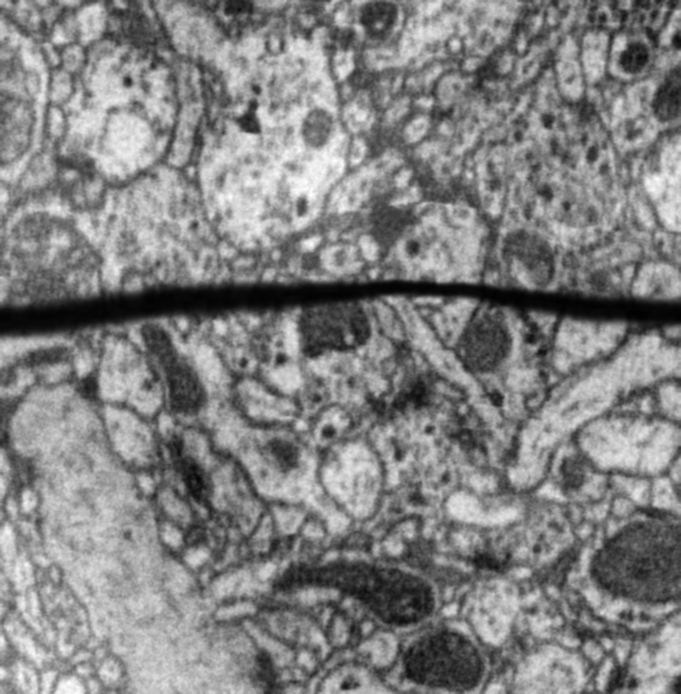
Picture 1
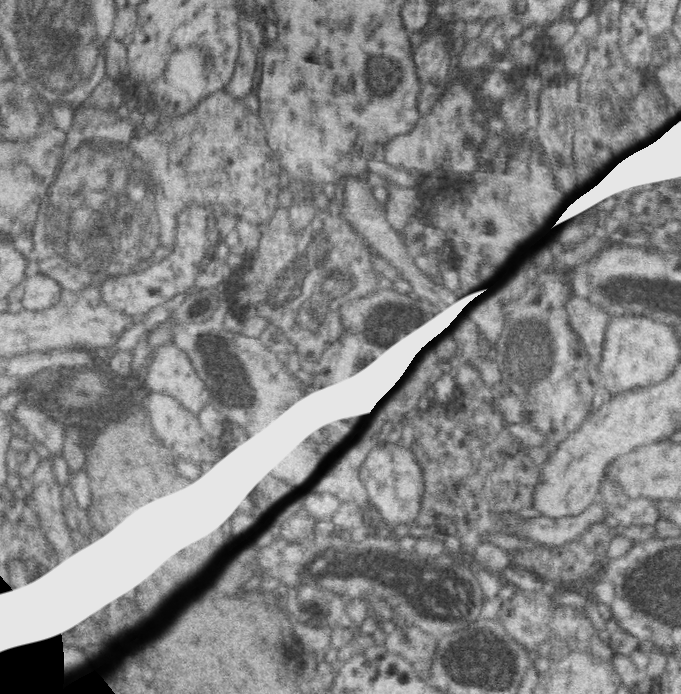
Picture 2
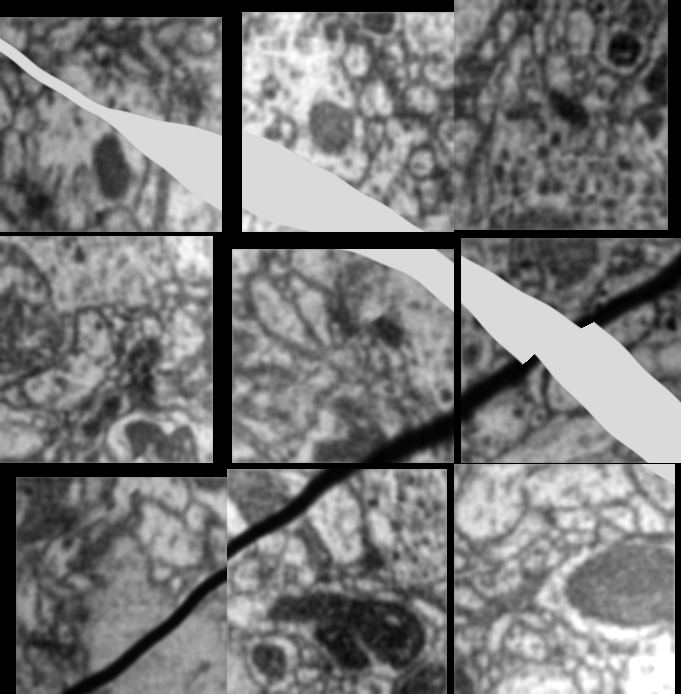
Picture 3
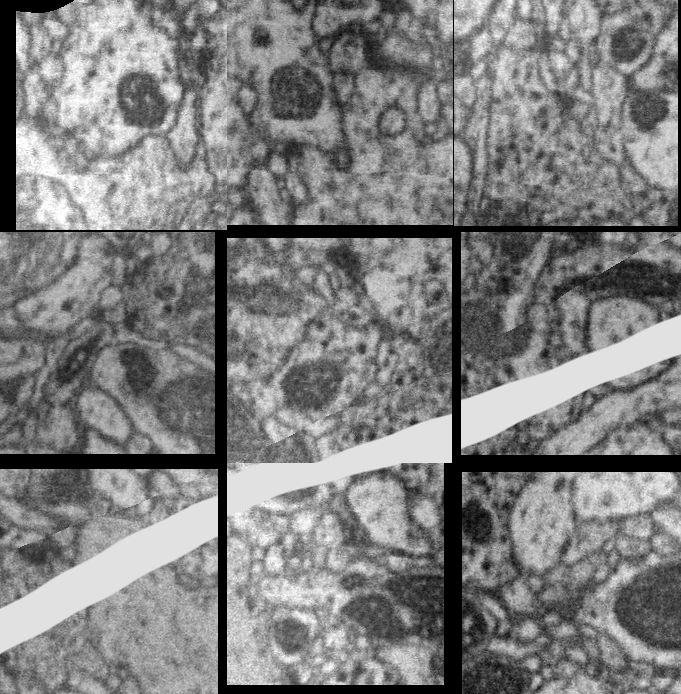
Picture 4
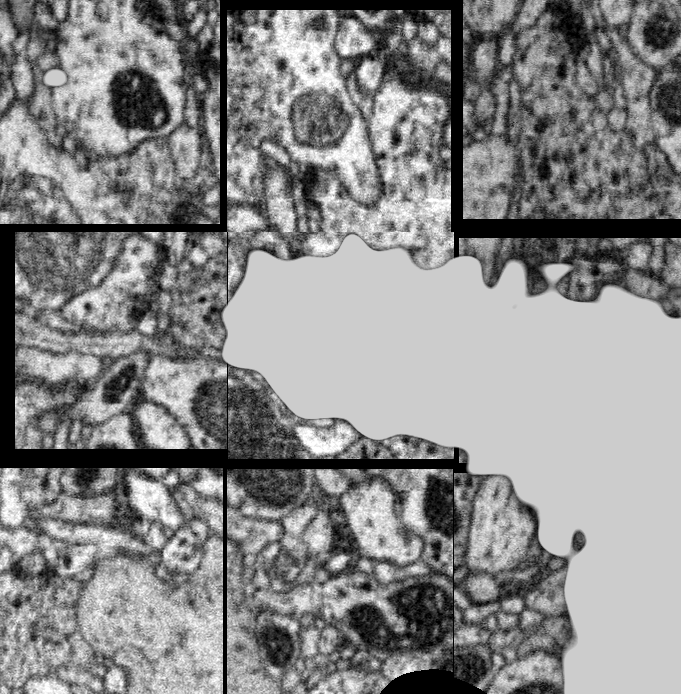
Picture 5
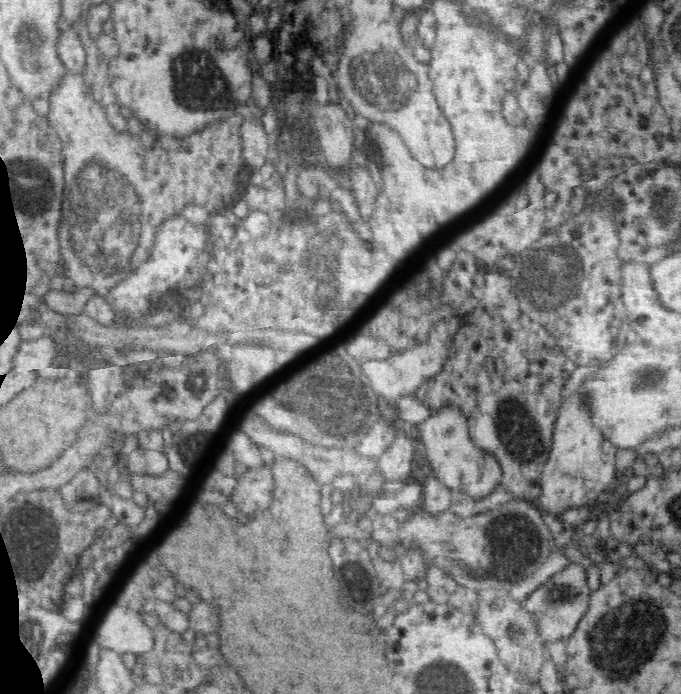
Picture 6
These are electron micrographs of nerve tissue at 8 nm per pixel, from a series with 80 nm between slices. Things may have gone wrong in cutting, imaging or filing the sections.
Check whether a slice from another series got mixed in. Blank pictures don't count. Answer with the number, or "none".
none

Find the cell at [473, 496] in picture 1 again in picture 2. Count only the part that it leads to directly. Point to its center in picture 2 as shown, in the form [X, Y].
[547, 530]

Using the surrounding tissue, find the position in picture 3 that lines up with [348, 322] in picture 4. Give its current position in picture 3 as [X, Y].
[385, 398]

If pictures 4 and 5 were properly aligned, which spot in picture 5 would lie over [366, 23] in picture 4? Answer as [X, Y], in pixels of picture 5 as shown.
[387, 49]

